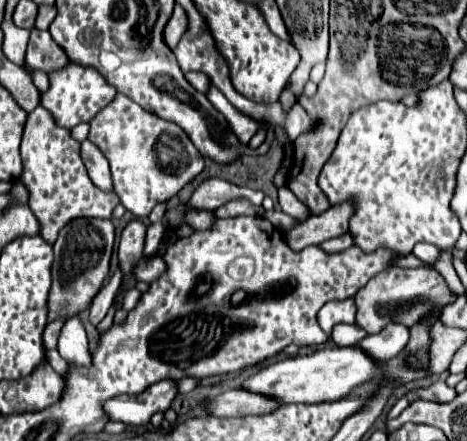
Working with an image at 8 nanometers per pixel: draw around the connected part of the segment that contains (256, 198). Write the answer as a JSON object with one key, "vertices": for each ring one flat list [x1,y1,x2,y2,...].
{"vertices":[[212,177,212,179,206,179,206,181,200,183,200,187,190,197,188,205,196,207,196,209,200,207,200,209,212,209,214,211,214,209,226,205,228,201,240,199,240,197,246,197,252,205,260,207,262,199,264,199,264,193,262,191,254,191,250,187,238,187,238,185,228,183,224,179]]}

